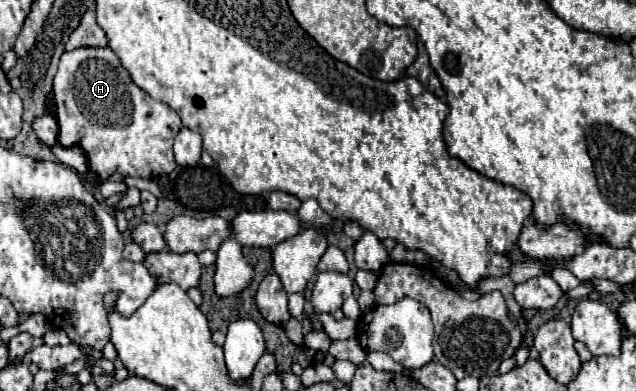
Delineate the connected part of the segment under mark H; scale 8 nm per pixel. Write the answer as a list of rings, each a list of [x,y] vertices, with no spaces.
[[[77,48],[65,52],[59,62],[59,70],[53,80],[53,98],[55,98],[55,116],[59,124],[57,142],[65,148],[79,146],[85,150],[89,168],[101,178],[107,180],[115,170],[123,176],[135,178],[153,178],[159,174],[169,174],[177,162],[173,156],[173,140],[181,130],[181,118],[167,104],[153,100],[147,92],[143,92],[121,66],[117,54],[103,48]]]

